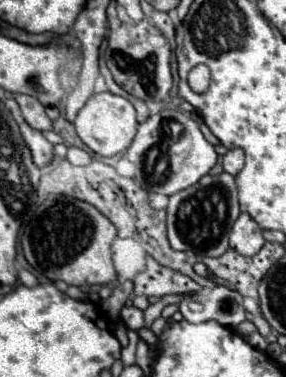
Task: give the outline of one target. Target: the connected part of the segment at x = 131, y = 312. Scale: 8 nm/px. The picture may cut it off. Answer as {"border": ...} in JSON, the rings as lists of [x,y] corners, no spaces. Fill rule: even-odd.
{"border":[[[124,307],[120,315],[122,315],[122,321],[126,323],[128,329],[142,329],[142,325],[144,325],[144,313],[140,309],[136,309],[136,307]]]}

